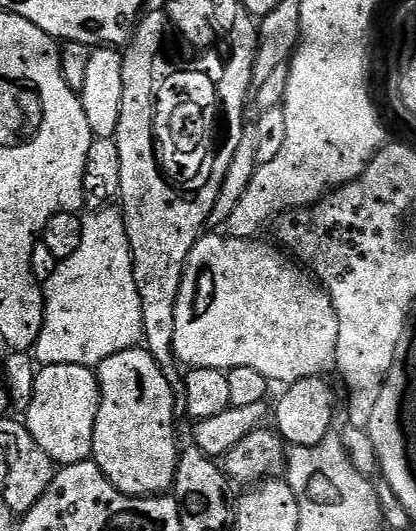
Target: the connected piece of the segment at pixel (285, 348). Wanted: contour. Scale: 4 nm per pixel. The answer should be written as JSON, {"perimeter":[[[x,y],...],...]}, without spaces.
{"perimeter":[[[220,232],[217,233],[211,234],[210,237],[208,235],[198,237],[195,247],[185,264],[185,274],[179,287],[179,299],[175,303],[175,343],[173,344],[173,353],[177,356],[178,362],[189,369],[223,369],[228,371],[235,367],[255,367],[255,371],[259,371],[259,375],[263,375],[270,383],[302,381],[308,377],[321,377],[325,375],[328,369],[332,370],[337,359],[339,319],[335,315],[335,307],[324,288],[300,264],[290,260],[276,244],[273,244],[273,246],[261,241],[262,239],[231,237],[222,235]]]}

